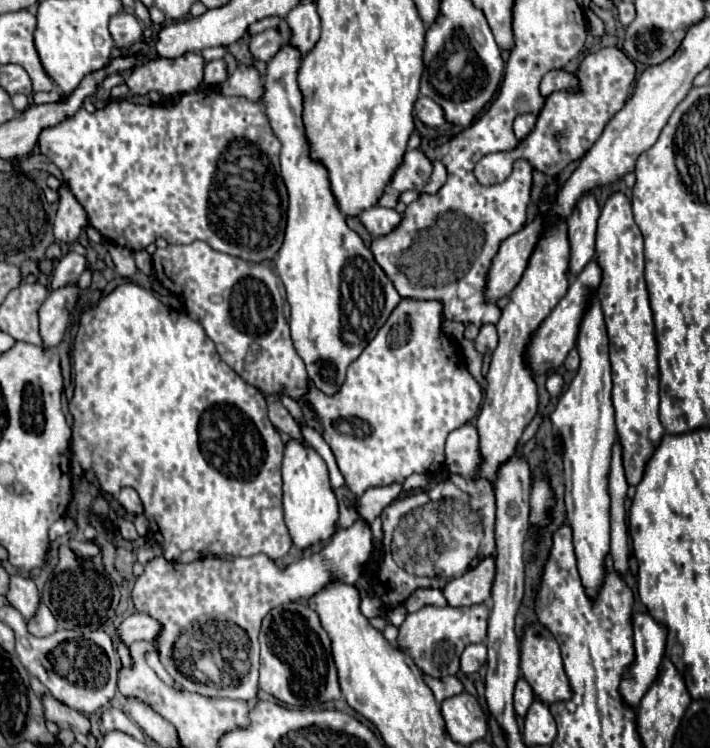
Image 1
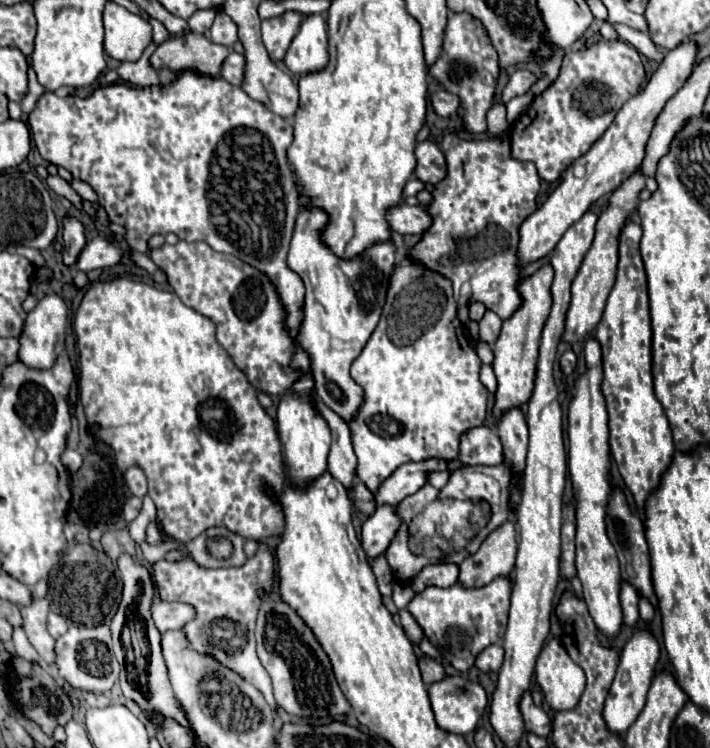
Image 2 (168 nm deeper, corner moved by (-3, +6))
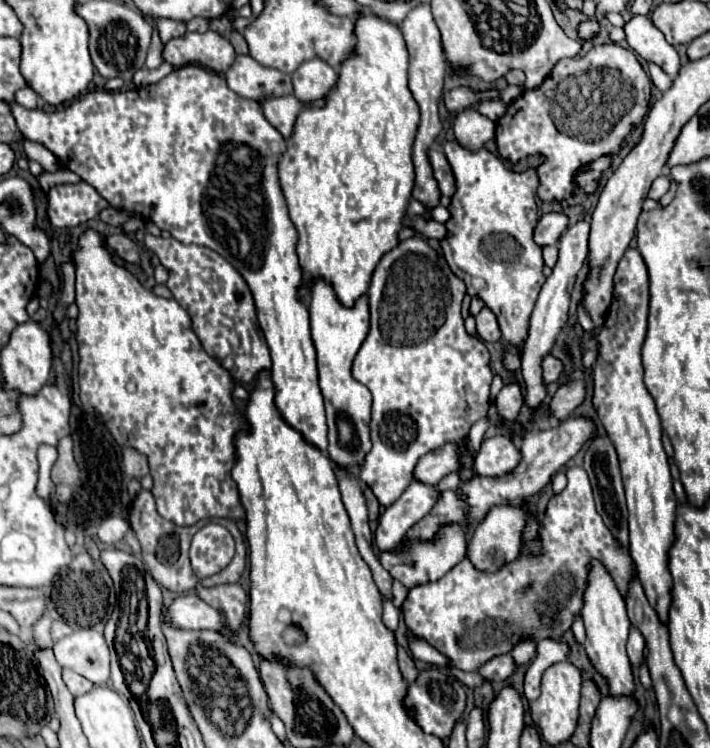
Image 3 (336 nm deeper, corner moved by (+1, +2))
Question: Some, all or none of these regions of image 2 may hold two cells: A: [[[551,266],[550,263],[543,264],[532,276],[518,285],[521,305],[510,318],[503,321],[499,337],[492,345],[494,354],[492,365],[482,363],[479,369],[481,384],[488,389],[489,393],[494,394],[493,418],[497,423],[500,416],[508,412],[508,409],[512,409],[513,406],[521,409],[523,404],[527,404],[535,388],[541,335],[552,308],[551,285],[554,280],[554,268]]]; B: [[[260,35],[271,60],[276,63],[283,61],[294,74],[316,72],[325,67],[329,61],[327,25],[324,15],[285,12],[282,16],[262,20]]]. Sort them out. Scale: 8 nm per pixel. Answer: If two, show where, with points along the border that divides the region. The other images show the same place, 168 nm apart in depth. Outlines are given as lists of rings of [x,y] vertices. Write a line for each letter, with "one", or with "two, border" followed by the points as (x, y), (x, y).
A: two, border (492, 365), (491, 368), (496, 378), (494, 394)
B: two, border (303, 14), (299, 27), (284, 53), (283, 61)

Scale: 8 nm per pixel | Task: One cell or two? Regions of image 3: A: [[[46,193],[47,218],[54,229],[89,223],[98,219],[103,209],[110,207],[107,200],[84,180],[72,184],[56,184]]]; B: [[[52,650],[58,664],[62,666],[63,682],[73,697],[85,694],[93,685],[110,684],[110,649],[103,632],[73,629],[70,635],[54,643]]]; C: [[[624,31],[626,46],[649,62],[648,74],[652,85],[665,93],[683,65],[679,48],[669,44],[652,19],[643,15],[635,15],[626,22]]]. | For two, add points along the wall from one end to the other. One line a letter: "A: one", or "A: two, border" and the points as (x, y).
A: one
B: two, border (62, 669), (68, 668), (76, 671), (93, 684)
C: two, border (649, 63), (656, 63), (672, 80)

